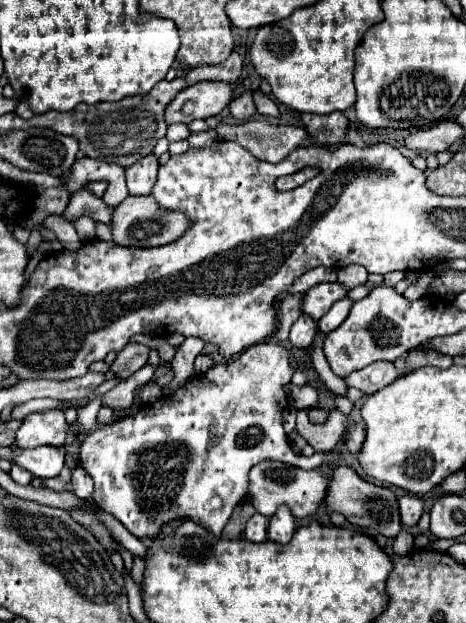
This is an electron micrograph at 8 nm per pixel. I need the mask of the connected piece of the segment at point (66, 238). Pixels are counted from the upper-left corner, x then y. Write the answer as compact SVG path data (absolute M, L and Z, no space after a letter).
M48 214L48 216L44 218L42 226L48 228L48 230L52 230L52 232L56 234L56 238L60 240L60 244L62 244L66 250L78 250L78 248L82 246L82 240L78 238L74 226L72 226L68 220L64 220L60 214Z

